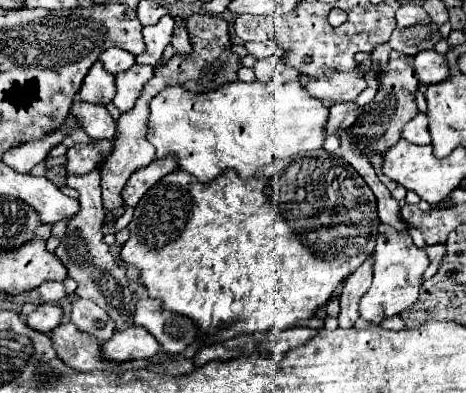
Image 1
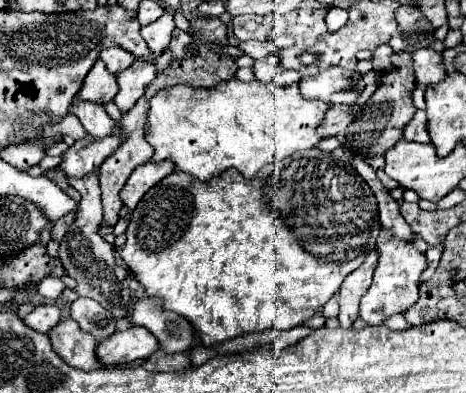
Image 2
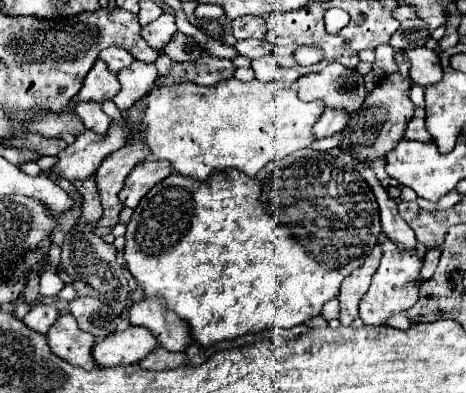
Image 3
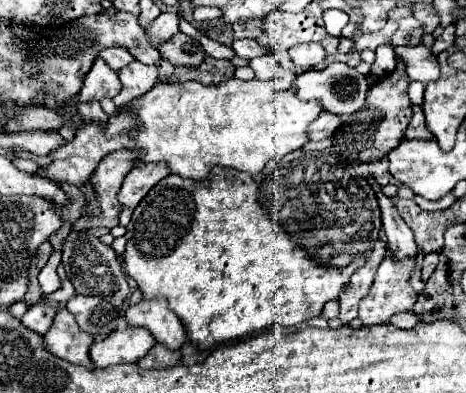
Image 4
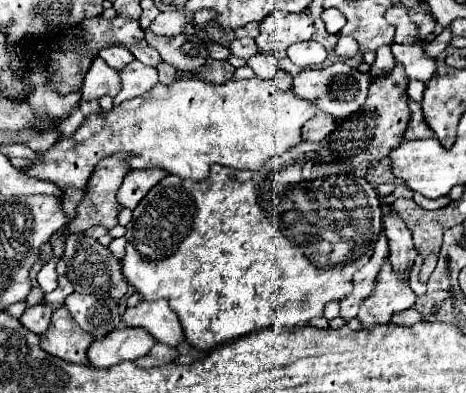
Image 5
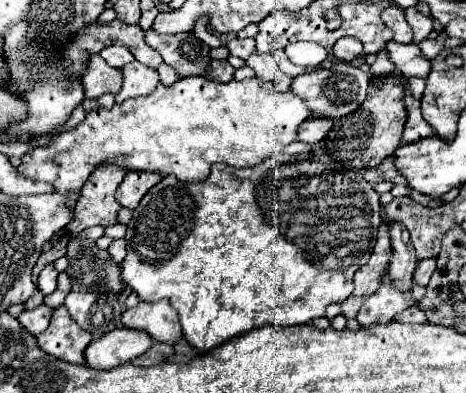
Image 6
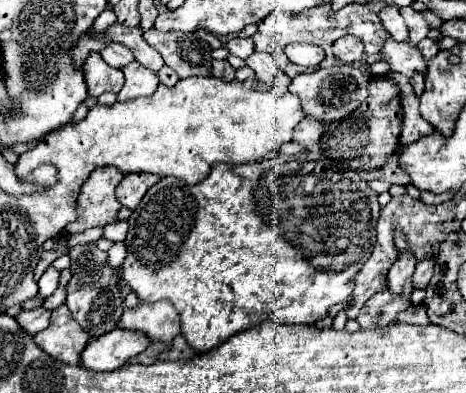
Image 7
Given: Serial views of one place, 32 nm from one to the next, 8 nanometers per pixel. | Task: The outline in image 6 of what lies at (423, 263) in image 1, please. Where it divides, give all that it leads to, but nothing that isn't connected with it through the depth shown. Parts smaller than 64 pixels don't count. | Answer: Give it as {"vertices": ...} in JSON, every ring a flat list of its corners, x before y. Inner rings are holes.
{"vertices":[[386,272,382,276,382,282,380,282,380,288,362,304,356,320,368,328,372,324,388,324,392,322,392,318,414,306,414,298,412,298,412,292,410,290,398,290,390,278,390,274]]}

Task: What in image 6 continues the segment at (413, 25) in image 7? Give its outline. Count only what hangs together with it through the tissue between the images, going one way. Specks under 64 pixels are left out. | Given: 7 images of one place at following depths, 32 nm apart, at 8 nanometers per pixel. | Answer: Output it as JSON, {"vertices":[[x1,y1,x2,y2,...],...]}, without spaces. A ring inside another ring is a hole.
{"vertices":[[406,8,406,20,408,20,410,26,414,28,414,42,416,42,416,44,420,44,420,42,434,30,430,16,424,16,424,14,416,10,416,8]]}

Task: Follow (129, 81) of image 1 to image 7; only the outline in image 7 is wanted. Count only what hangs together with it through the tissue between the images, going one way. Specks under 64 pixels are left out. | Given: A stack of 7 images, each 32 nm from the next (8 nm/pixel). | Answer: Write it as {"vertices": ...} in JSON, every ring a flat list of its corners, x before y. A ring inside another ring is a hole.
{"vertices":[[130,62,128,66,122,68,124,72,124,88,118,92,118,102,124,102,124,100,132,100,132,98,140,98,140,96,150,96,160,80,158,80,158,74,144,68,140,62]]}

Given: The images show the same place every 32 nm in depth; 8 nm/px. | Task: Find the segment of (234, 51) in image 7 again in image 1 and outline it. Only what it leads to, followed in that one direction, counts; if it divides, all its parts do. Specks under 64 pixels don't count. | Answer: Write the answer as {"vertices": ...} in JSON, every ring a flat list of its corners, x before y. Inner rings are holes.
{"vertices":[[268,40,268,42,248,42,244,46,248,48,248,54,252,54,256,60,260,60,260,58,272,56,278,44,274,40]]}

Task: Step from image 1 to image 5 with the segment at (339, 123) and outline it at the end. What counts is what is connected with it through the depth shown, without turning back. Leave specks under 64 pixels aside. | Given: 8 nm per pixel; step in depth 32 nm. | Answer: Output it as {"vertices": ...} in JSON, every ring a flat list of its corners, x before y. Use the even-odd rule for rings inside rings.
{"vertices":[[320,112,320,114,316,114,316,116,304,126,304,132,302,132,302,134,304,134,304,140,320,142,320,140,328,138,328,136,334,132,336,124,338,124,338,118]]}

